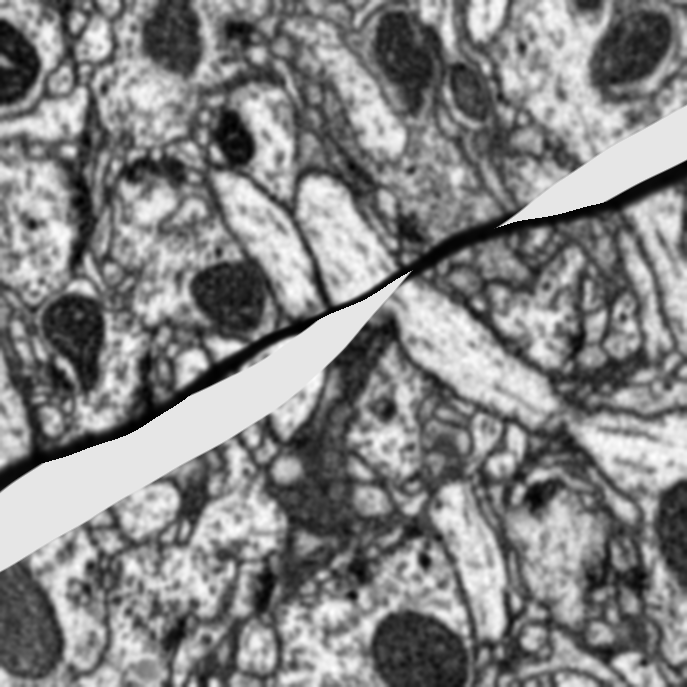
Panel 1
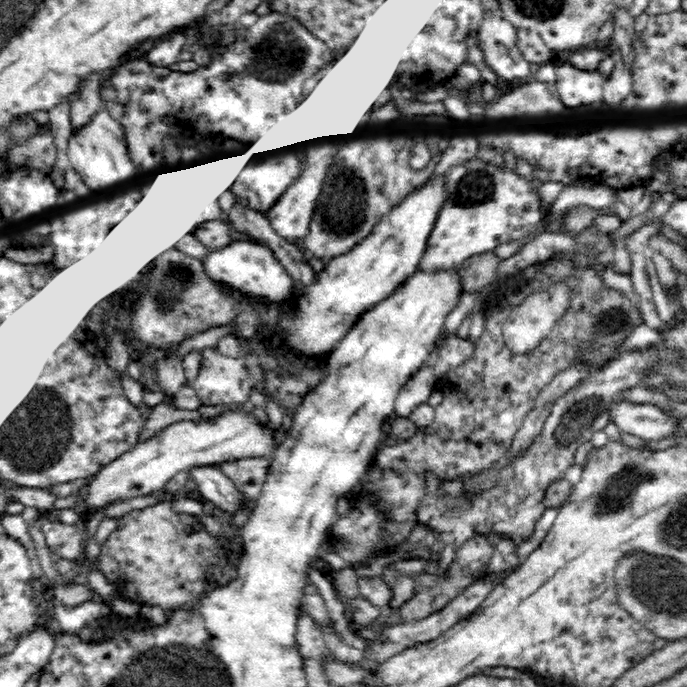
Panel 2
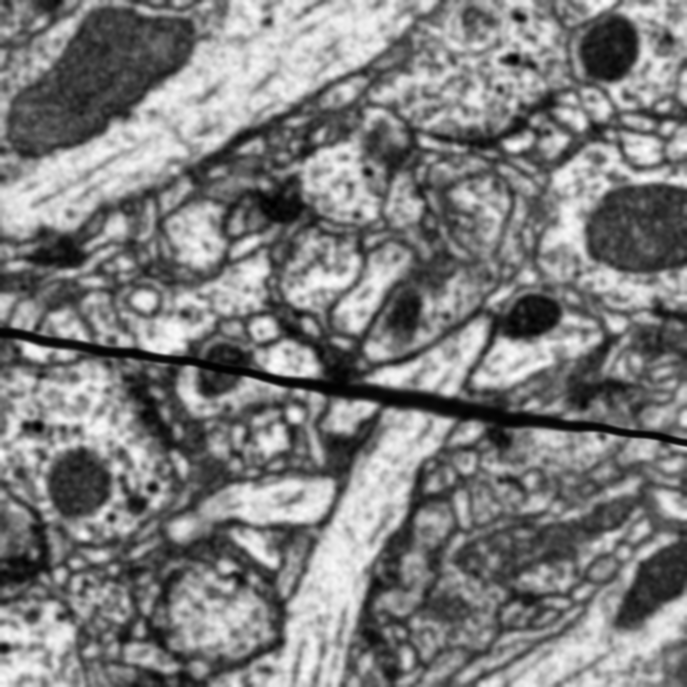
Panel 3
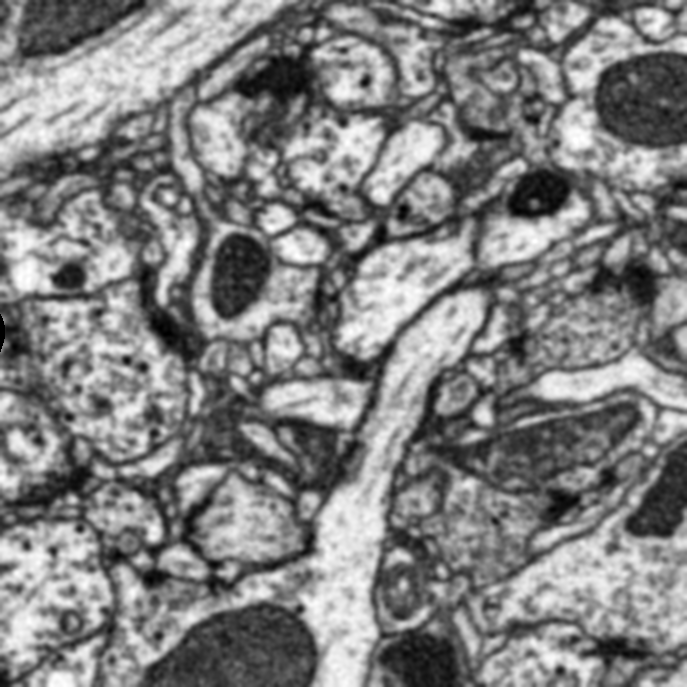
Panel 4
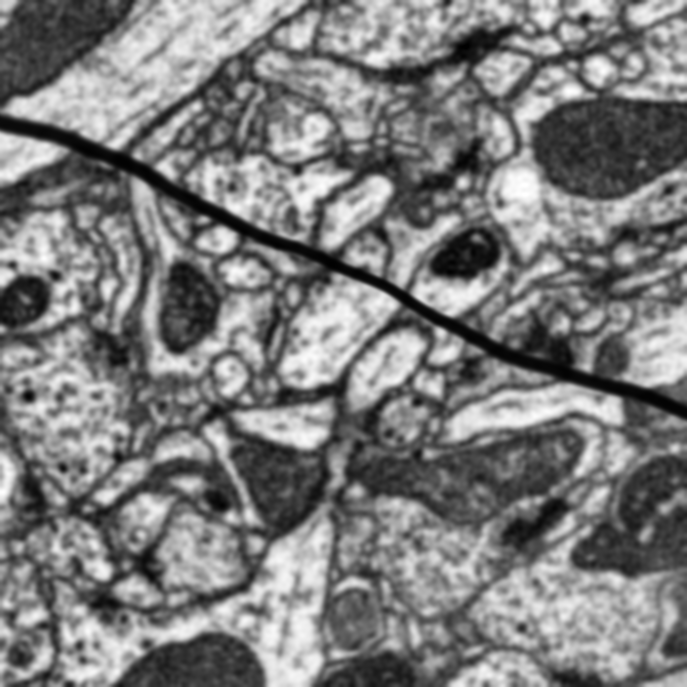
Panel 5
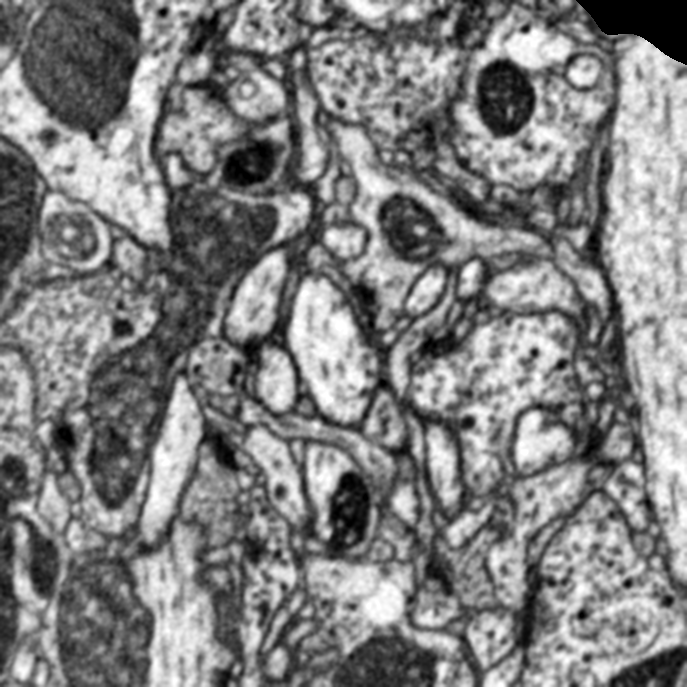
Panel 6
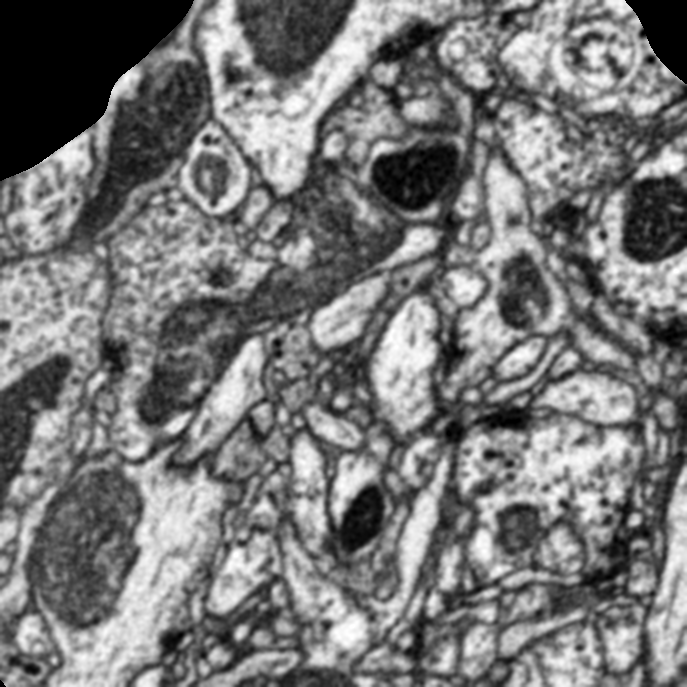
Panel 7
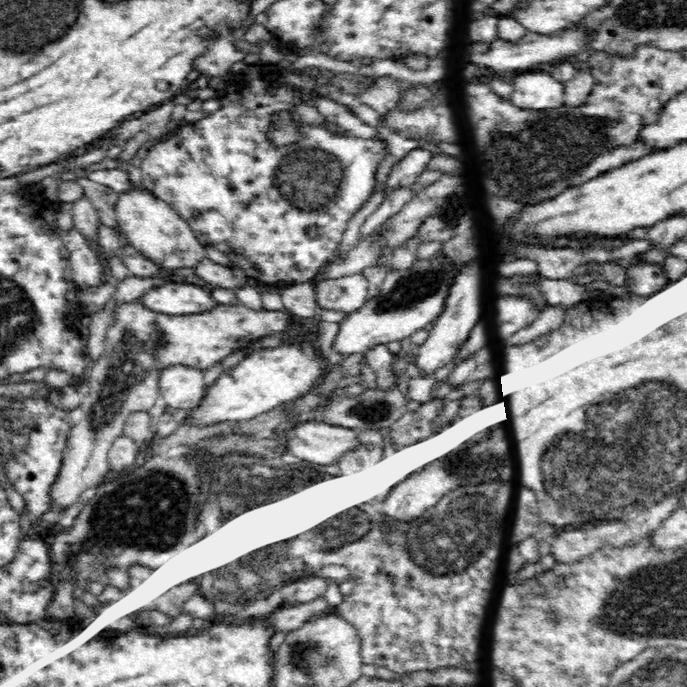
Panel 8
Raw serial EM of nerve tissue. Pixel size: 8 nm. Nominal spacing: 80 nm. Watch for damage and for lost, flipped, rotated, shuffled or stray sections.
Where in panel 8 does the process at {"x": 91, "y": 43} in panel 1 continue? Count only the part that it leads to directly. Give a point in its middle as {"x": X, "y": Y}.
{"x": 539, "y": 92}

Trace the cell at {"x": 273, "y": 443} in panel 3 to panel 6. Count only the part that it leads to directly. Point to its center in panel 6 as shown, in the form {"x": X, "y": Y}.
{"x": 345, "y": 241}

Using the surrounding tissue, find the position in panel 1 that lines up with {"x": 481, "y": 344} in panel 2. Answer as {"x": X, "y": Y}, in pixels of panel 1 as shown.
{"x": 381, "y": 183}

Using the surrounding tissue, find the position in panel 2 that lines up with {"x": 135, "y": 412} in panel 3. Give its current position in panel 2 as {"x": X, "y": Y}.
{"x": 82, "y": 350}

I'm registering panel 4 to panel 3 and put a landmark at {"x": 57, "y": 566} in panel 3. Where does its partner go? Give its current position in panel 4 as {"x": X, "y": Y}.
{"x": 84, "y": 484}

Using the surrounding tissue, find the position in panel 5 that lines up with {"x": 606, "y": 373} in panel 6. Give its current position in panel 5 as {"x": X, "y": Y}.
{"x": 209, "y": 105}

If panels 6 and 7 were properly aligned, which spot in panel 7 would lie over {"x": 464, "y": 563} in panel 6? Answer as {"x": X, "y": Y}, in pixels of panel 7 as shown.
{"x": 438, "y": 628}

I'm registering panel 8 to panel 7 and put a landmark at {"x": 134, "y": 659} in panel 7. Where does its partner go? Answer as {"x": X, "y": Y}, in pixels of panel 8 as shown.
{"x": 657, "y": 336}

